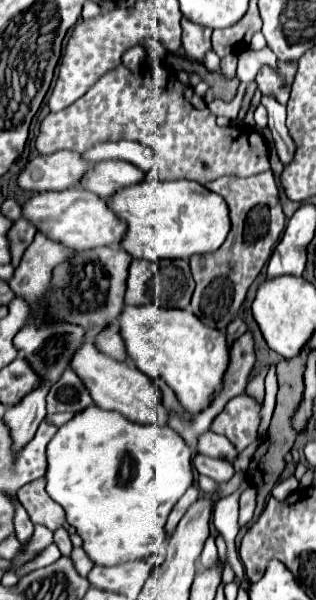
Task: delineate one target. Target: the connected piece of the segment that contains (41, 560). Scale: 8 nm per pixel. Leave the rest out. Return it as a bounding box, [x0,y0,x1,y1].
[18,545,60,577]

